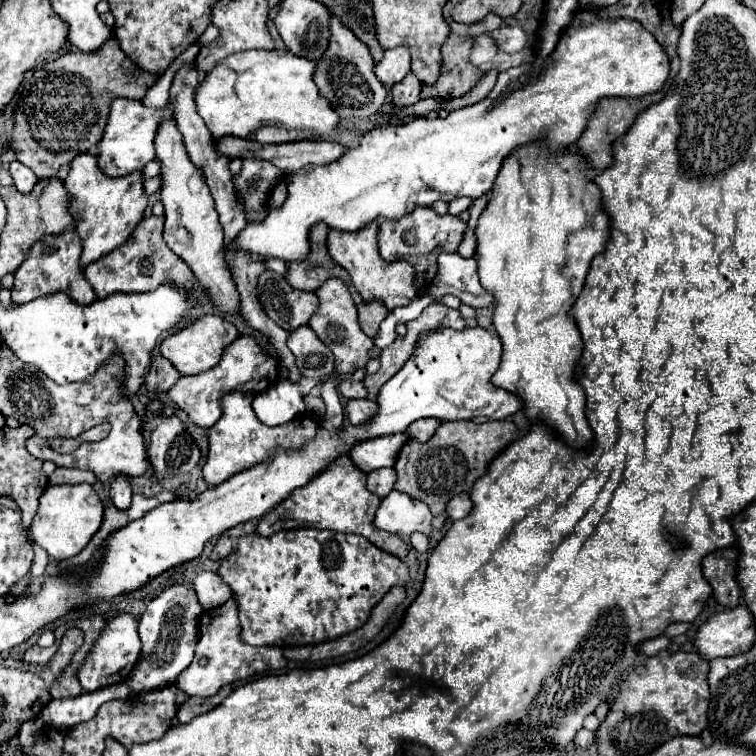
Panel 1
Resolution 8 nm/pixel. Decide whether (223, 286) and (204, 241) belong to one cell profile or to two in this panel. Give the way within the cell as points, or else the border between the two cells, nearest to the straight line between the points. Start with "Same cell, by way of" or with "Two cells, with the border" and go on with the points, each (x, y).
Same cell, by way of (209, 266)

